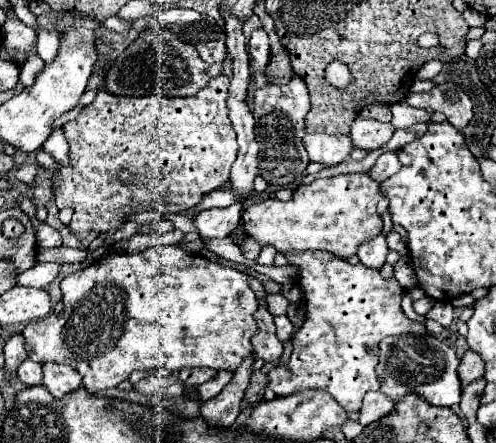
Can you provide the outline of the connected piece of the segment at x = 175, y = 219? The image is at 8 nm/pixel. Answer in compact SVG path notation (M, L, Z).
M170 214L168 219L173 223L175 229L182 231L184 234L189 232L199 232L193 221L187 219L182 214Z

